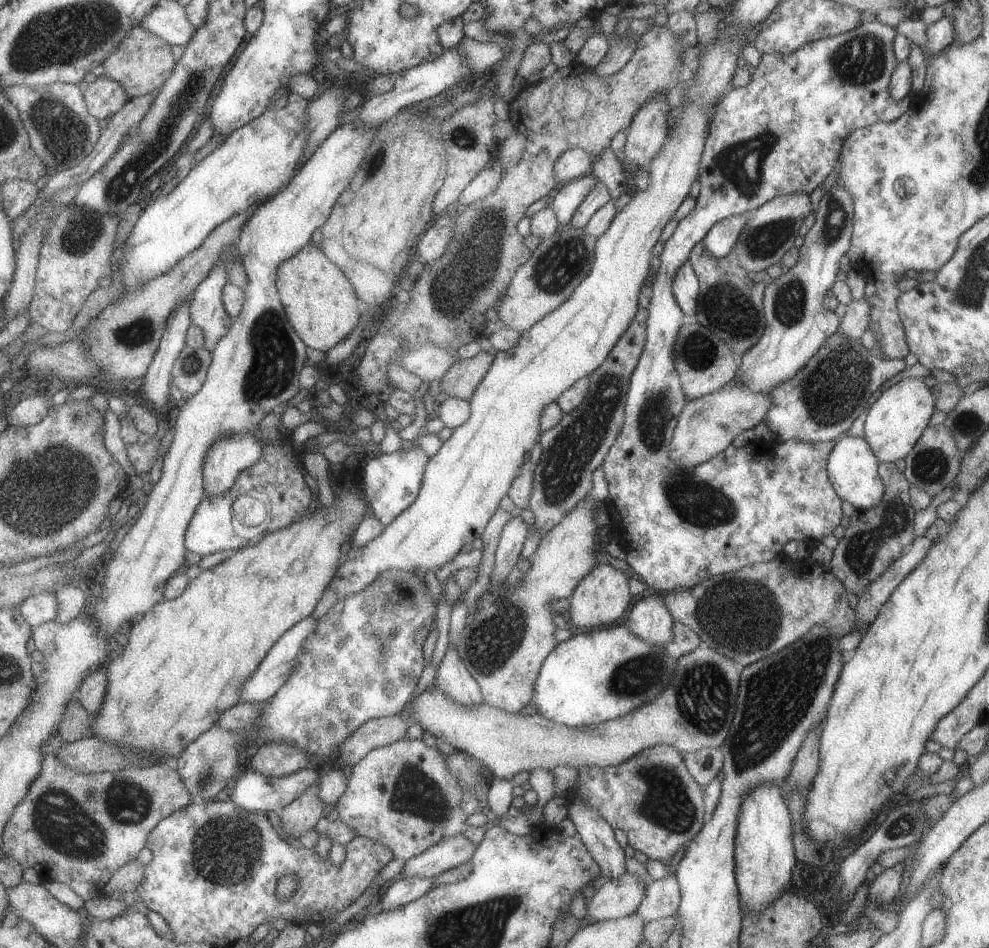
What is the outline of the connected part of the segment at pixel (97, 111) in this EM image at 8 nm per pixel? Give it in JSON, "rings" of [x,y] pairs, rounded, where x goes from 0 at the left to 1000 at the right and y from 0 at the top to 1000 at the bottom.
{"rings":[[[107,78],[88,92],[86,102],[91,118],[101,127],[111,127],[133,105],[129,94]]]}

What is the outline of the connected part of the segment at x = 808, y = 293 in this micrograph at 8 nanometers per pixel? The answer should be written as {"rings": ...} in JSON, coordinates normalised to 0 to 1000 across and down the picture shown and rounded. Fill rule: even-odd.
{"rings":[[[843,195],[835,201],[827,215],[825,232],[816,245],[814,256],[808,262],[808,275],[802,283],[794,284],[788,293],[774,304],[771,322],[776,343],[770,357],[750,376],[744,403],[750,404],[763,415],[779,415],[786,407],[802,400],[808,390],[829,369],[829,366],[848,347],[850,335],[832,322],[834,310],[846,296],[848,276],[860,261],[862,246],[863,212],[851,195]]]}

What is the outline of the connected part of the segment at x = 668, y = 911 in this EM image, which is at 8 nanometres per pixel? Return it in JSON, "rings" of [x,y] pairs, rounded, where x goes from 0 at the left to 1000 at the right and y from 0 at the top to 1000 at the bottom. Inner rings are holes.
{"rings":[[[681,921],[657,930],[653,937],[652,949],[644,958],[646,965],[650,966],[653,973],[671,967],[681,967],[689,950],[689,939],[687,930]]]}

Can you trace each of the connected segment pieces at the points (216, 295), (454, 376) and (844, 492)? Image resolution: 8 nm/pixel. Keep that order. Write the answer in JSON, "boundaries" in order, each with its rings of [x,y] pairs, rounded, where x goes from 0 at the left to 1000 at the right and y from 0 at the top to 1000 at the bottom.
{"boundaries":[[[[220,278],[200,303],[193,319],[196,343],[207,348],[209,367],[215,372],[238,341],[226,314],[229,301],[233,296],[228,280]]],[[[495,367],[477,379],[467,379],[448,399],[446,408],[455,419],[477,423],[483,408],[490,403],[491,396],[494,395],[502,379],[503,376],[499,376]]],[[[851,461],[840,475],[836,497],[839,511],[851,527],[861,531],[868,539],[882,538],[890,532],[895,513],[888,498],[889,485],[875,461]]]]}

